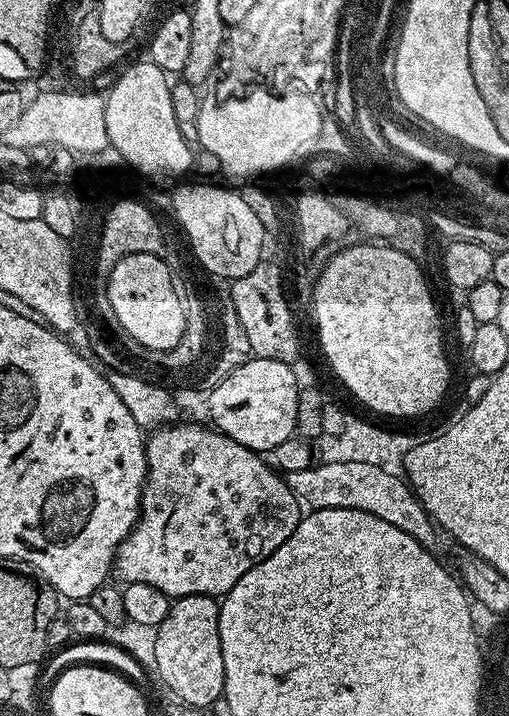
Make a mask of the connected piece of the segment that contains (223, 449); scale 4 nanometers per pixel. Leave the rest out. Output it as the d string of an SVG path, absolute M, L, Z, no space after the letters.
M186 422L168 423L155 429L147 437L144 454L148 472L144 475L144 489L140 495L140 517L136 519L136 525L132 527L128 537L118 546L114 561L115 575L120 575L124 584L146 582L146 586L154 586L170 598L182 596L222 598L232 589L234 582L238 582L238 578L242 578L242 574L246 574L246 570L250 570L258 562L270 558L270 554L274 554L274 550L278 550L278 546L282 546L282 542L286 542L286 538L290 538L290 534L294 534L302 515L302 504L287 486L283 475L261 453L251 452L246 446L234 442L234 438L224 435L215 427L207 427L203 428L200 424L186 424Z

